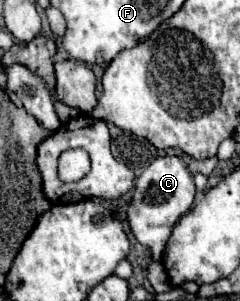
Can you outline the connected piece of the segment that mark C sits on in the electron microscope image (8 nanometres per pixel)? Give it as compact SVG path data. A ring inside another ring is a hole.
M164 156L156 158L136 180L134 196L128 208L128 222L136 236L136 240L154 252L154 260L162 258L162 252L166 248L166 242L172 234L174 224L178 218L190 210L194 202L194 178L190 170L184 166L184 162L176 156Z

